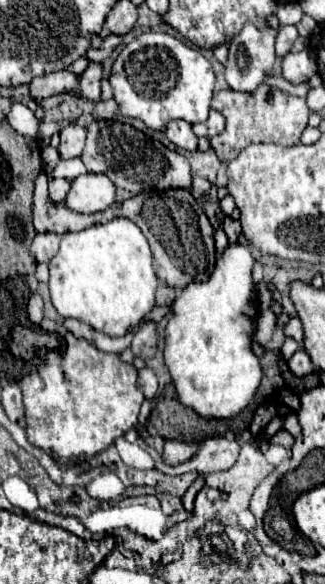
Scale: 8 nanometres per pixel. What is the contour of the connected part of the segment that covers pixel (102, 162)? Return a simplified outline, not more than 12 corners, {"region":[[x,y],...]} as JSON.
{"region":[[131,124],[87,126],[83,164],[115,186],[191,190],[183,154]]}

